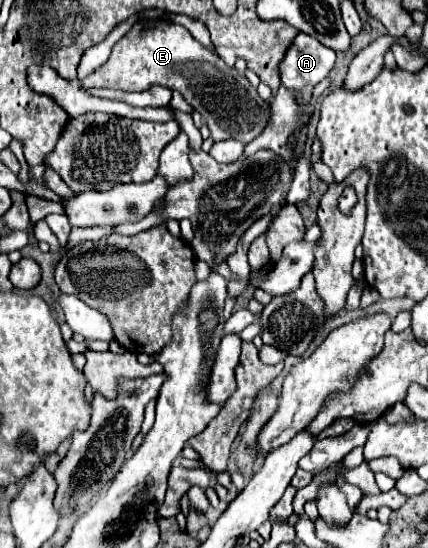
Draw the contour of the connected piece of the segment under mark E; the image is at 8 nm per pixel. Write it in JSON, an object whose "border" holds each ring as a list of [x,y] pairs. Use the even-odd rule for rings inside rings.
{"border":[[[168,19],[136,21],[114,45],[108,63],[80,83],[86,91],[92,87],[146,91],[156,83],[176,89],[196,111],[200,111],[214,141],[232,137],[246,145],[256,139],[270,121],[270,103],[258,95],[256,87],[252,87],[250,81],[234,67],[228,67],[214,51],[202,47],[190,31]]]}

